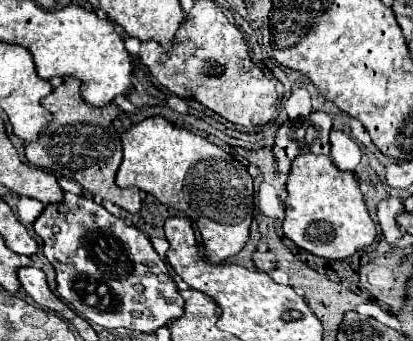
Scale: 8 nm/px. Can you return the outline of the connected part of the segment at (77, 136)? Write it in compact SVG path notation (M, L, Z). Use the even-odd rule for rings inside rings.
M64 78L64 84L54 88L42 100L42 106L52 112L52 122L40 132L40 138L36 142L30 142L26 146L28 162L32 166L50 170L54 176L74 178L90 194L108 200L128 212L140 212L140 190L126 190L116 184L116 172L122 162L122 144L112 122L120 114L120 108L116 104L110 104L106 108L94 108L86 104L80 96L78 78Z

